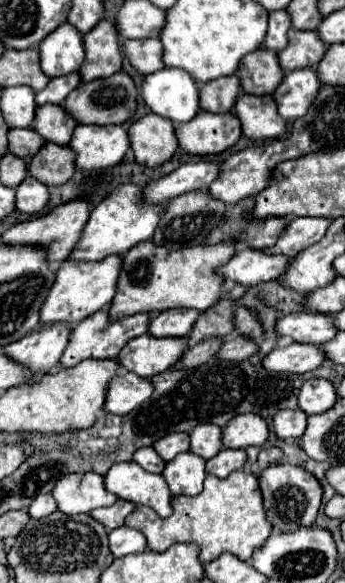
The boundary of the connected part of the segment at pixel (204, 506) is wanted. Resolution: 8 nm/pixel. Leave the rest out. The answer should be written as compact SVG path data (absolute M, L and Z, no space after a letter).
M237 471L227 479L207 475L205 489L195 495L173 497L173 515L161 519L153 509L137 507L125 521L127 527L141 531L147 537L151 551L167 551L175 543L197 543L201 547L201 561L213 561L221 553L229 551L243 561L249 561L253 551L259 549L271 535L271 523L267 521L263 495L255 475Z

